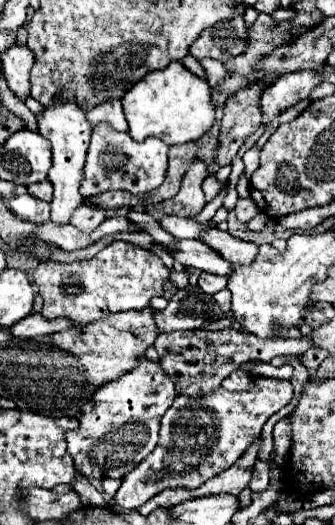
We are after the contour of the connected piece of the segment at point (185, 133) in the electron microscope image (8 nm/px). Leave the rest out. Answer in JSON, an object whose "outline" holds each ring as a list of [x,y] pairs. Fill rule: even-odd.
{"outline":[[[173,61],[155,73],[147,73],[139,85],[133,85],[127,91],[127,97],[123,97],[121,103],[129,123],[129,135],[135,141],[157,137],[165,145],[189,143],[201,139],[215,123],[215,105],[209,83],[193,75],[179,61]]]}

